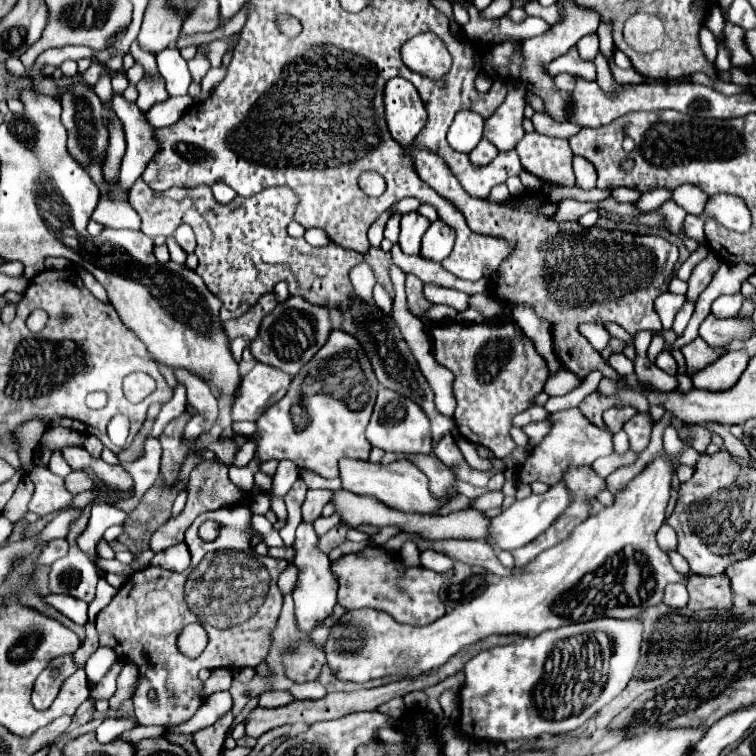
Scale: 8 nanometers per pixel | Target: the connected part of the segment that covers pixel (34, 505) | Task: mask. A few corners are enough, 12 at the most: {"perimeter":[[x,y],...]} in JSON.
{"perimeter":[[35,466],[31,512],[45,516],[73,504],[63,478]]}

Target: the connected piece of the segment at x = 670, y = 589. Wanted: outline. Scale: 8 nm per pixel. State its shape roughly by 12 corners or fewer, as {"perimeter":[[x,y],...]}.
{"perimeter":[[669,584],[663,602],[675,608],[687,604],[685,584]]}

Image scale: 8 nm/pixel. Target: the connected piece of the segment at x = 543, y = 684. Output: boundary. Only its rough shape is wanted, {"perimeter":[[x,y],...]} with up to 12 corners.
{"perimeter":[[637,618],[523,636],[465,664],[461,732],[579,728],[627,686]]}

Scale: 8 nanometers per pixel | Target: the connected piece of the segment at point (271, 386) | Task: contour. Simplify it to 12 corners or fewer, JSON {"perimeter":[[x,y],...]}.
{"perimeter":[[257,364],[239,382],[233,422],[257,420],[291,376]]}

